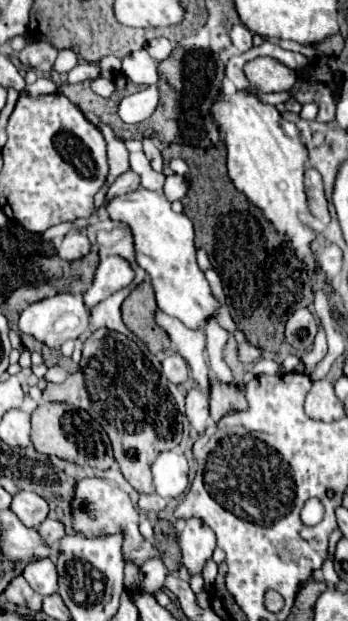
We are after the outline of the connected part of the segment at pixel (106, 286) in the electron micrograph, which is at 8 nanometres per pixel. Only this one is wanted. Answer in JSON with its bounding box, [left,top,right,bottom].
[84,257,134,309]

